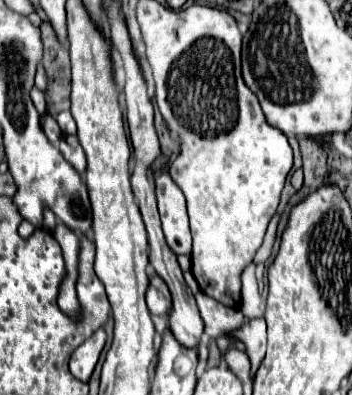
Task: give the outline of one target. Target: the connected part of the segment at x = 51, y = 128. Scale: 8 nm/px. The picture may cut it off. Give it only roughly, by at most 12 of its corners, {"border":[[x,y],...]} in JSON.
{"border":[[48,113],[42,117],[42,129],[50,143],[60,141],[60,127]]}

